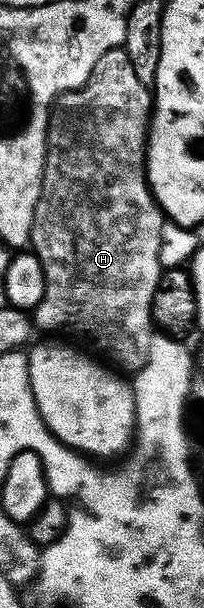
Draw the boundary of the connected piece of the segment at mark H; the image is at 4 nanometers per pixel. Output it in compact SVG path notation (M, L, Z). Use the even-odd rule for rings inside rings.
M125 47L113 48L101 55L100 62L92 66L92 74L76 90L63 92L50 109L50 121L46 127L46 161L40 186L40 198L34 207L34 217L30 227L30 244L44 270L44 298L32 310L32 320L46 332L63 332L66 336L75 336L86 340L85 347L93 350L99 357L107 356L111 365L119 364L127 368L130 374L138 372L148 362L150 340L156 335L156 329L150 318L152 298L160 282L164 265L161 260L161 232L164 225L164 213L158 207L150 193L150 183L146 181L146 138L150 131L150 114L152 111L152 92L147 85L136 78L136 70L128 58Z

